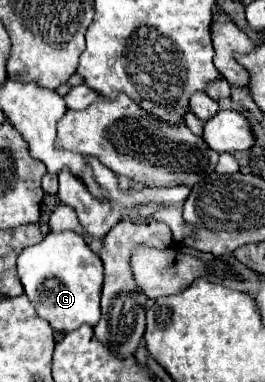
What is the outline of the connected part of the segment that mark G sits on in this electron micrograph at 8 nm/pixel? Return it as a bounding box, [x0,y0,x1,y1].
[18,230,104,334]

